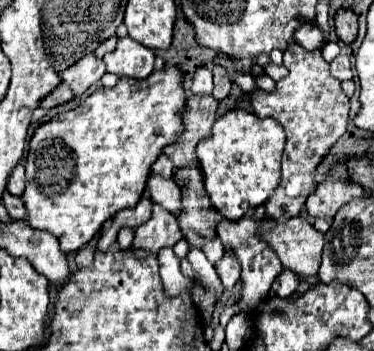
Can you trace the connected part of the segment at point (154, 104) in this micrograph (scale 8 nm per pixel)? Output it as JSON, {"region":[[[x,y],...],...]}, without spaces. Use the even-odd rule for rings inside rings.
{"region":[[[169,66],[169,68],[163,68],[163,70],[155,70],[149,78],[145,80],[135,80],[135,78],[119,78],[119,82],[113,86],[113,88],[99,88],[95,90],[91,96],[87,96],[75,110],[69,110],[69,112],[63,112],[55,118],[51,118],[49,122],[45,124],[39,124],[31,142],[29,142],[29,154],[27,154],[27,164],[25,164],[25,180],[27,180],[27,188],[23,192],[23,202],[25,202],[25,208],[27,208],[27,220],[33,228],[39,228],[39,230],[47,230],[51,232],[59,244],[61,244],[61,250],[63,252],[73,252],[73,250],[79,250],[81,246],[85,246],[101,228],[101,224],[109,218],[113,218],[119,210],[123,208],[133,208],[143,190],[145,190],[145,182],[147,182],[147,176],[149,176],[149,170],[151,170],[151,164],[157,160],[157,156],[161,154],[161,150],[175,142],[179,136],[181,136],[181,130],[185,128],[183,122],[181,122],[181,110],[185,110],[185,90],[183,90],[183,72],[179,66]]]}

